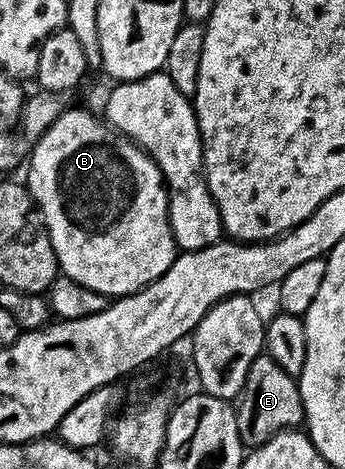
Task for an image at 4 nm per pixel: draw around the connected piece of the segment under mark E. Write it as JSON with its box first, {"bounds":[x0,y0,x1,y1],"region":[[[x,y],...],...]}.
{"bounds":[236,352,305,447],"region":[[[265,352],[252,360],[252,368],[248,368],[248,380],[244,380],[244,388],[236,402],[236,424],[243,447],[263,446],[280,431],[301,427],[305,416],[295,375],[284,372],[284,368],[280,368],[280,364],[276,364],[276,360],[272,360]]]}

